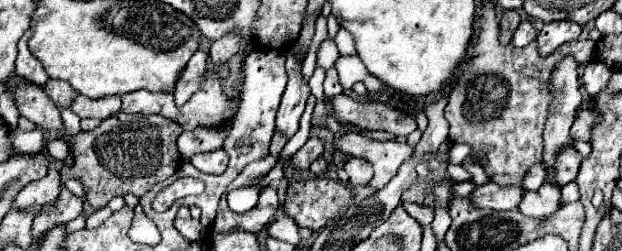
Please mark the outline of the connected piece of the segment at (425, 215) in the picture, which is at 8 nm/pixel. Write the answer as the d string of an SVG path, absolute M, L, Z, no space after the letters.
M404 202L404 210L420 224L420 226L428 226L434 218L434 210L432 208L414 208L410 206L410 202Z

